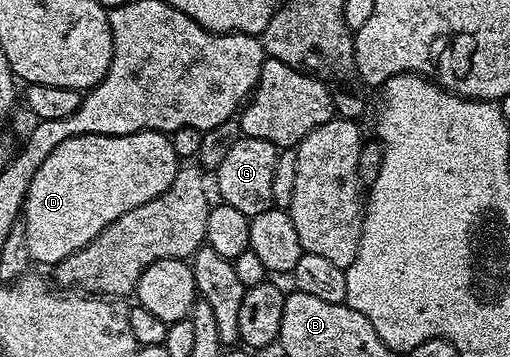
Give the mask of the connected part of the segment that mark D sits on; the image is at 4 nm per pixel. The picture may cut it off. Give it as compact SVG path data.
M138 131L132 135L74 135L61 141L61 145L41 161L41 167L33 173L27 194L23 196L21 222L32 260L48 265L65 261L65 257L89 245L89 241L93 241L101 229L117 221L117 217L165 193L165 189L173 185L173 177L180 166L170 138L161 131Z

